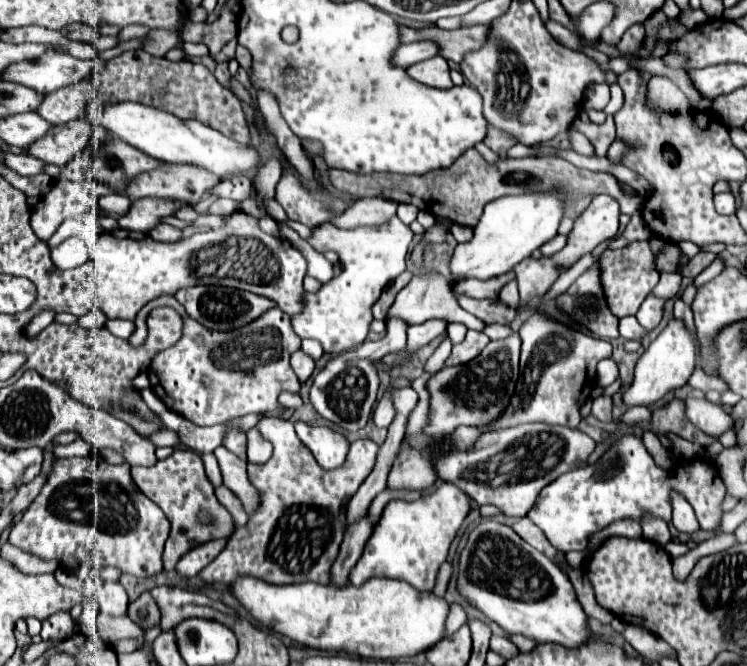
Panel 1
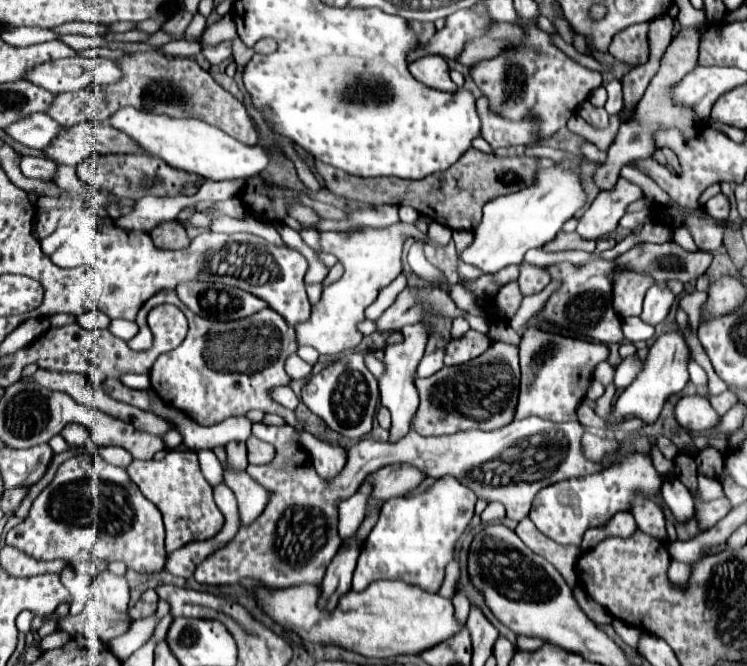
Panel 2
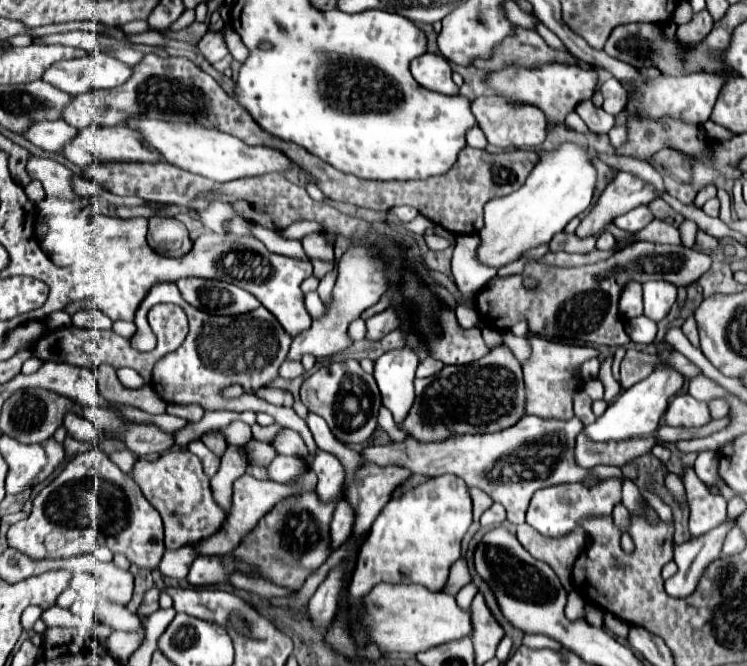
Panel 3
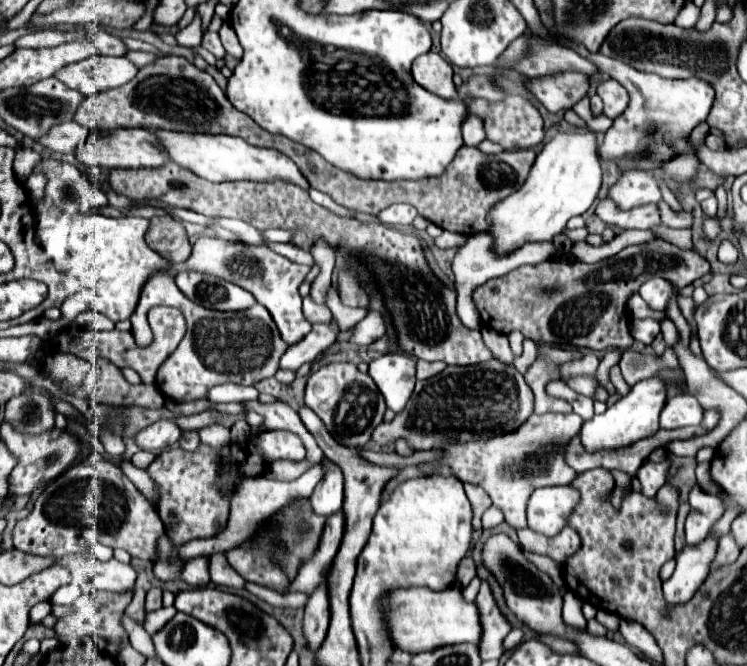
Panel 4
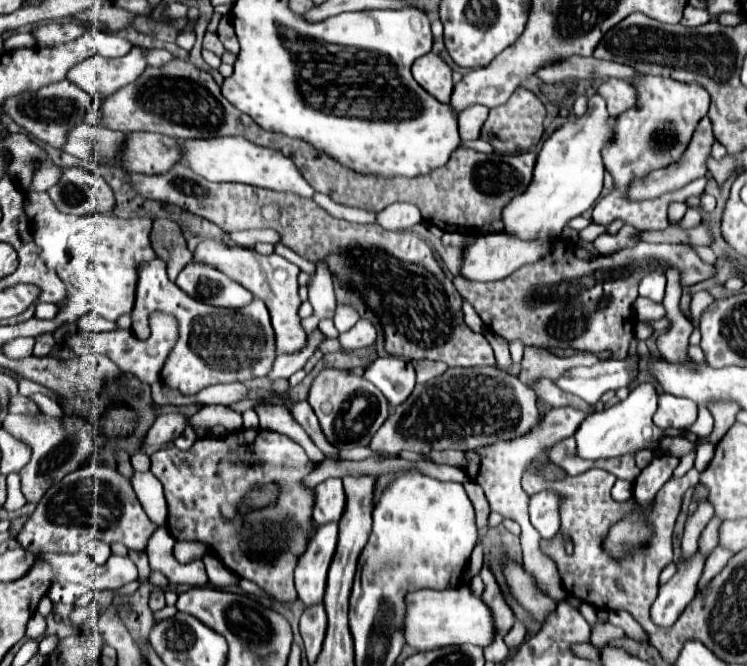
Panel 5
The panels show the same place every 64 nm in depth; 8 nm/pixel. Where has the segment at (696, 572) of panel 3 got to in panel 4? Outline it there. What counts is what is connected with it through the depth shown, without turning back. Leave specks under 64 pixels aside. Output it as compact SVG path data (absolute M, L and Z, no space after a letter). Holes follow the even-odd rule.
M708 536L698 546L684 546L684 550L676 556L674 574L662 584L664 590L664 614L668 614L674 606L686 604L700 584L706 580L710 562L714 560L718 540Z

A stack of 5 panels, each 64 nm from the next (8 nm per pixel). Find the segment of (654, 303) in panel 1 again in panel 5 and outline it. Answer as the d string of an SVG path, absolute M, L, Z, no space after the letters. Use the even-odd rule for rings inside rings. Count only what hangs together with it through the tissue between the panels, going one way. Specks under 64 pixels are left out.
M650 268L640 280L640 296L646 296L654 302L662 302L664 286L666 286L666 276L658 272L658 268Z

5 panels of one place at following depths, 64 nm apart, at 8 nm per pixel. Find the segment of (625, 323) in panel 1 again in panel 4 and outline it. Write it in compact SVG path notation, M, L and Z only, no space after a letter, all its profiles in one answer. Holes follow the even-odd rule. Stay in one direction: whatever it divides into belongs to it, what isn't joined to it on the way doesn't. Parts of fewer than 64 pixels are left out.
M652 318L632 320L632 336L634 336L634 340L638 340L642 344L652 344L652 340L656 338L658 332L660 332L660 324Z

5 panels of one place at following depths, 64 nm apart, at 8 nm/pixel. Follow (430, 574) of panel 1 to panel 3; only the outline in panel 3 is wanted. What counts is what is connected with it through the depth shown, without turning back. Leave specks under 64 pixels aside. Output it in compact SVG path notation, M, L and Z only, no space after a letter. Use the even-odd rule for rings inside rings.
M436 476L404 490L394 504L382 508L360 546L348 596L358 602L380 582L422 584L428 590L442 590L450 566L462 556L462 540L470 524L472 502L468 486L458 476Z

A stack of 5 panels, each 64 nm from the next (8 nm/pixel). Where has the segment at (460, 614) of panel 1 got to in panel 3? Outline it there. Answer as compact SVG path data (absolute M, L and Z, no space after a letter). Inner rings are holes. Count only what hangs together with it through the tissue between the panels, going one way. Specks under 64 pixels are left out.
M470 582L468 586L464 586L464 588L456 594L456 602L458 602L458 606L460 606L460 608L470 608L470 604L472 604L472 600L474 600L476 592L478 592L476 584L472 584L472 582Z

